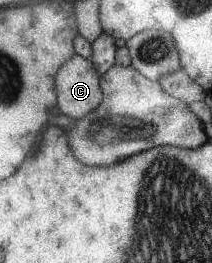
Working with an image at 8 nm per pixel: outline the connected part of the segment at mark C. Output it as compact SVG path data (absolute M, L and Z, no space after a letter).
M76 54L60 69L56 80L57 107L74 120L94 111L104 99L101 77L92 60Z

